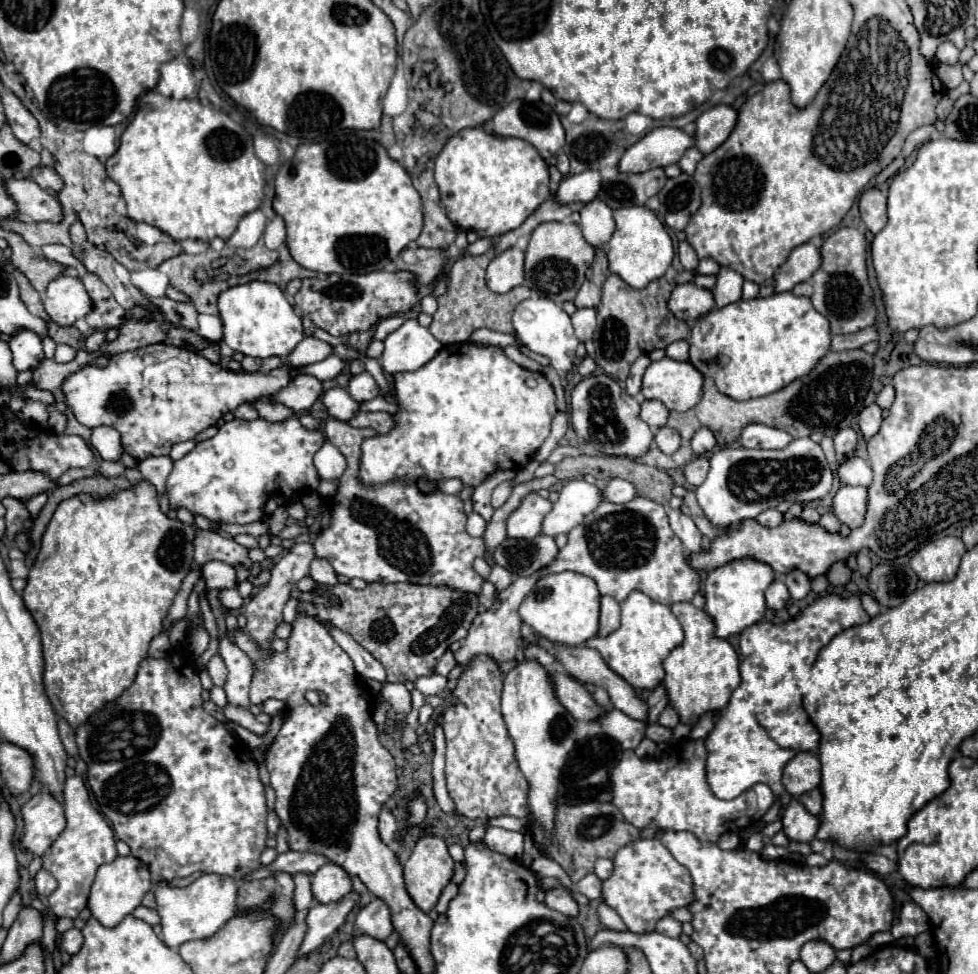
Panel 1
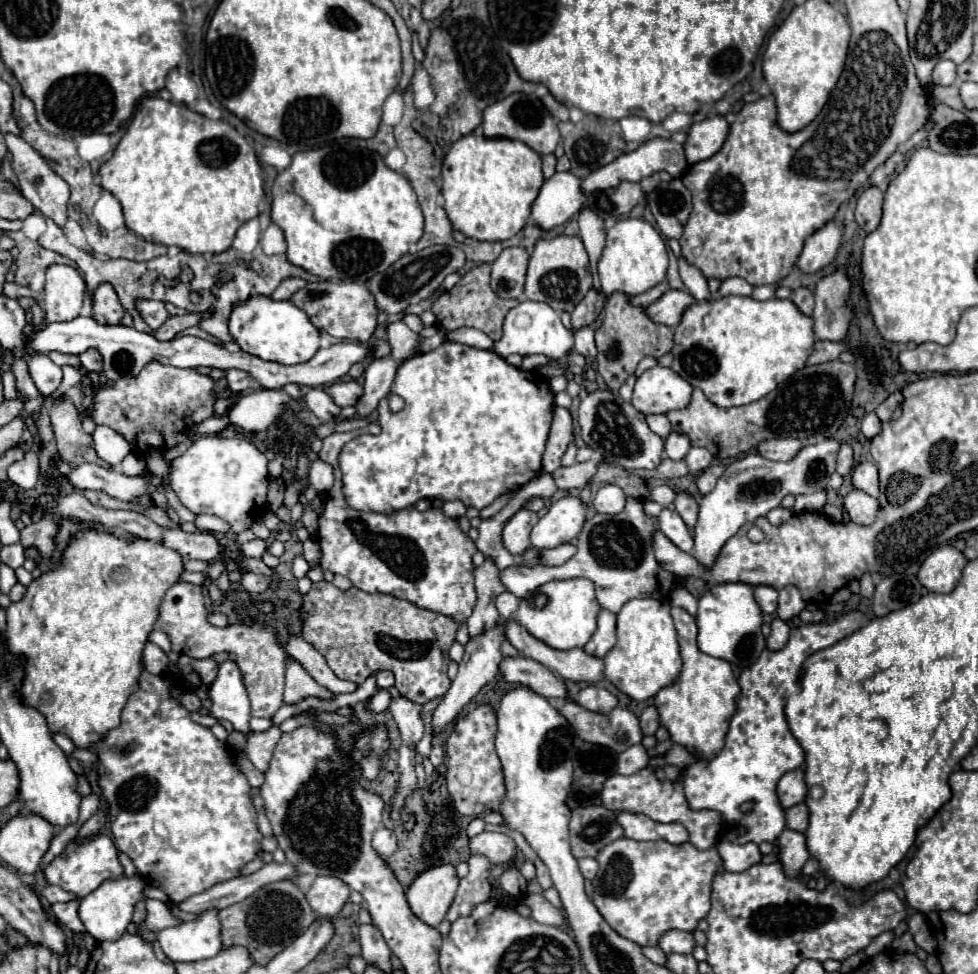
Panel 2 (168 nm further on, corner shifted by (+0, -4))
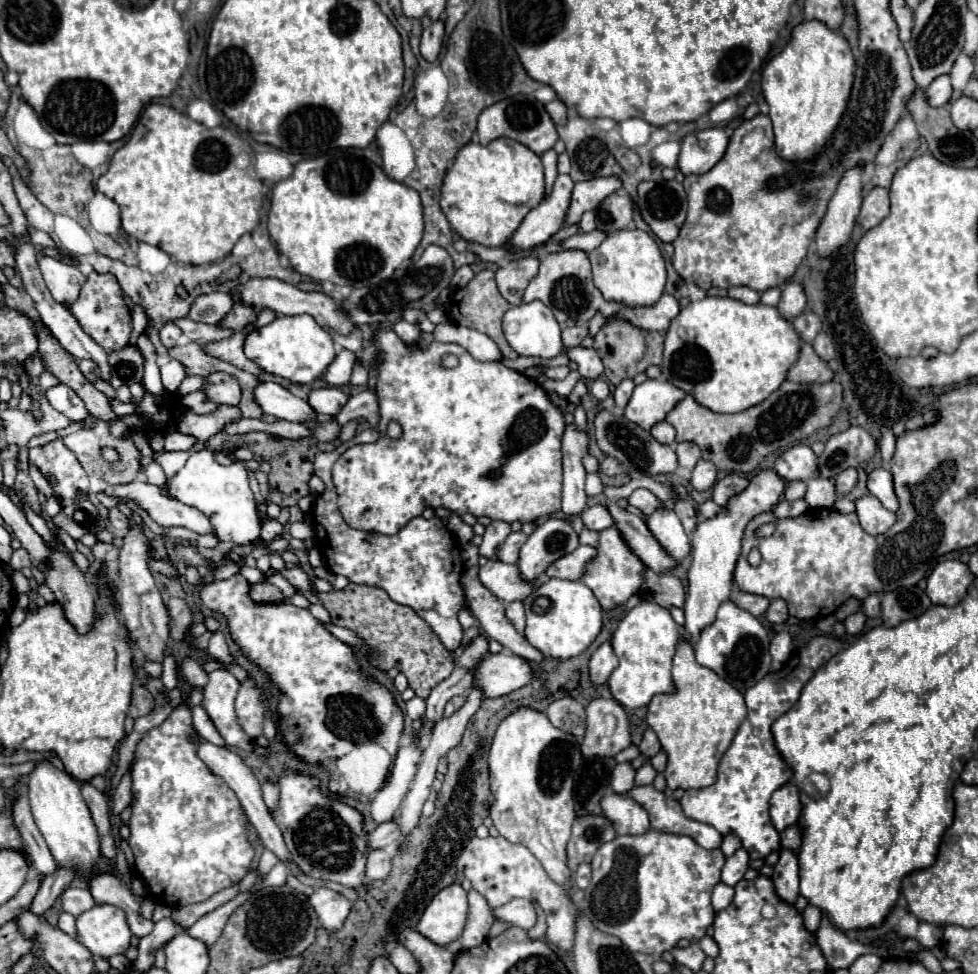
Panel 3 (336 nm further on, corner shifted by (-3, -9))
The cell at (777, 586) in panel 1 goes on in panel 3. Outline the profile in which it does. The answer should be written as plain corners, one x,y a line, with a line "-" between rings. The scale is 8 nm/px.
733,592
731,594
731,600
739,606
739,608
745,608
747,612
751,612
753,616
757,618
763,618
771,600
765,598
765,596
757,596
757,594
747,594
747,592

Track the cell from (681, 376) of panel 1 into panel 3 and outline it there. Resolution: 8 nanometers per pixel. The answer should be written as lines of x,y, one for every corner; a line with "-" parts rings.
647,378
635,386
633,396
625,408
625,418
633,420
641,428
649,430
653,424
665,420
665,416
685,398
685,392
667,380

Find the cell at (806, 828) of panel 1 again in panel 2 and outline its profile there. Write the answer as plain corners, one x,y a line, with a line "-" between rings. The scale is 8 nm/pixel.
784,829
778,839
778,847
780,847
780,863
786,871
786,875
790,875
790,877
798,875
810,857
808,849
806,849
806,837
798,831

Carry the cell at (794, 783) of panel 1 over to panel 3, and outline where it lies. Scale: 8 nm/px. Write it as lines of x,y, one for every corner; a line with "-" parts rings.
787,782
771,796
771,822
781,832
789,824
797,824
801,814
801,800
799,800
799,788
795,782

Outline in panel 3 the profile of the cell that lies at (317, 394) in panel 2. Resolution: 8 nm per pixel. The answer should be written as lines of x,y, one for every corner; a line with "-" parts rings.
261,382
255,388
255,400
265,410
265,414
273,414
279,420
313,422
317,416
317,412
309,406
307,400
293,396
277,382

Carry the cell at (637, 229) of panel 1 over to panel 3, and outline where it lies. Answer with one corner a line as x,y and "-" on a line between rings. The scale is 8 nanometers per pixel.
619,230
609,234
599,248
589,252
593,264
593,280
605,300
615,300
625,306
655,304
667,280
667,268
657,242
645,230

